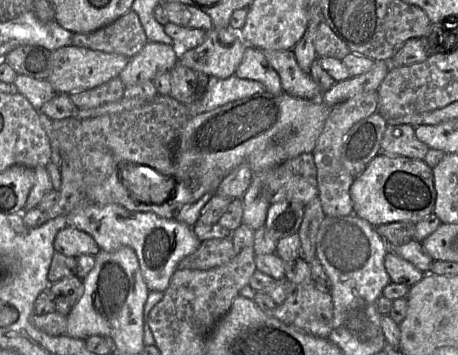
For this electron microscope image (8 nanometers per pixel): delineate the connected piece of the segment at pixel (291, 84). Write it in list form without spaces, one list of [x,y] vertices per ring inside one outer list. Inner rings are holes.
[[[292,49],[263,50],[264,57],[279,74],[283,91],[297,98],[322,101],[323,92],[311,75],[304,72]]]

